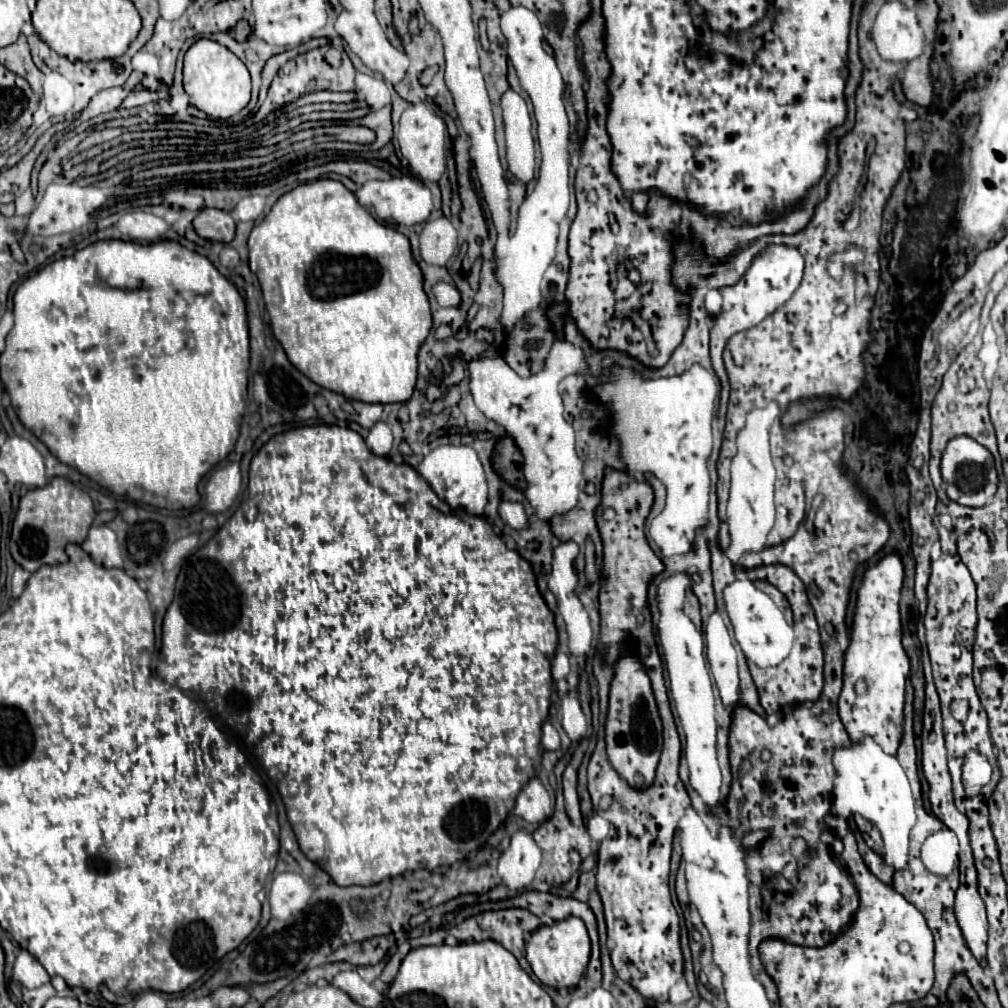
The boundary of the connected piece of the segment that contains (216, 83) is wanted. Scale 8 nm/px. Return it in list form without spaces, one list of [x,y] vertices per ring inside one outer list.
[[[197,40],[185,52],[183,86],[191,96],[191,104],[211,118],[231,118],[251,100],[251,76],[247,66],[225,46],[213,40]]]

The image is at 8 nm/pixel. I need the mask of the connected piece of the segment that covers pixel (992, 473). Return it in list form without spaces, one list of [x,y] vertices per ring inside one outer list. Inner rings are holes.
[[[957,436],[947,444],[941,458],[941,476],[947,484],[947,496],[963,506],[985,506],[997,492],[997,470],[993,456],[987,448],[983,448],[969,436]]]

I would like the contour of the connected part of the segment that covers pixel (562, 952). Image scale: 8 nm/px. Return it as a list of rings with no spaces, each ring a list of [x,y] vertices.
[[[575,916],[555,922],[553,926],[537,928],[527,944],[527,960],[533,974],[545,986],[551,986],[551,988],[575,988],[587,968],[589,956],[591,956],[591,942],[589,942],[587,928],[583,920]]]

